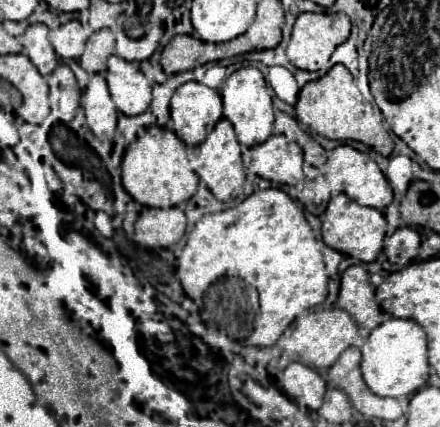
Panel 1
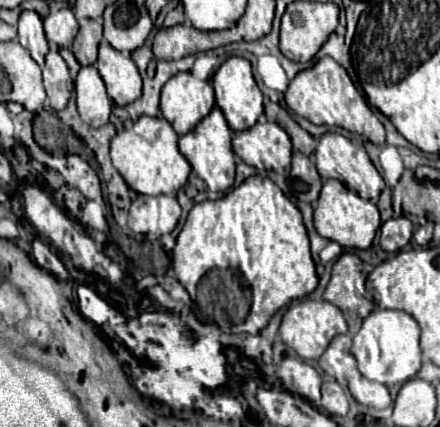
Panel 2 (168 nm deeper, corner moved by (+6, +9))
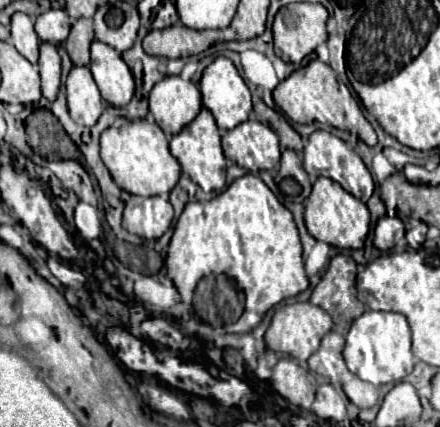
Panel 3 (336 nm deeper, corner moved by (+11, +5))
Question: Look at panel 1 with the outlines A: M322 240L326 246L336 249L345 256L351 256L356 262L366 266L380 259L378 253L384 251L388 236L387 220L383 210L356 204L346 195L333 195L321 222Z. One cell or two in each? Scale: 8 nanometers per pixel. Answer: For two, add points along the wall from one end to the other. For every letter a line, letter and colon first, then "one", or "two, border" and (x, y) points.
A: one

